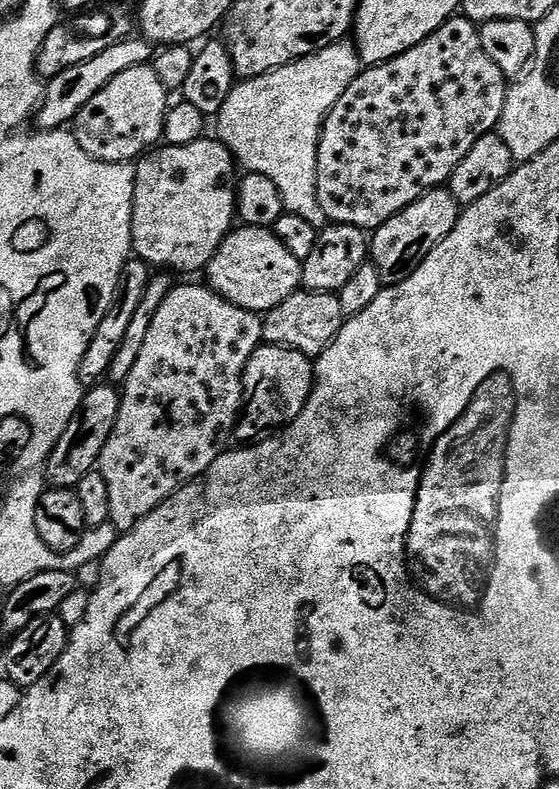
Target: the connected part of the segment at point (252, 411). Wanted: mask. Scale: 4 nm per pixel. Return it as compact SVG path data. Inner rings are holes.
M261 343L244 371L246 399L242 409L243 427L245 424L248 428L280 430L293 424L310 398L313 383L314 364L309 357L293 348Z

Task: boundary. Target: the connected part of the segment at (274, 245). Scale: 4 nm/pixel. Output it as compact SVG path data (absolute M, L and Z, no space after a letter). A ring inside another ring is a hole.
M240 226L228 233L206 269L207 287L247 312L266 314L301 287L302 261L294 258L275 234L265 228Z

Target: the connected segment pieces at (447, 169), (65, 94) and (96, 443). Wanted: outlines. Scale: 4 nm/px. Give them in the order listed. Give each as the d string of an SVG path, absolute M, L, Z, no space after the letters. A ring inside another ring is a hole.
M463 14L447 20L430 38L401 56L385 64L365 67L328 111L320 132L316 189L318 202L329 221L375 230L382 222L390 222L394 214L406 210L410 202L418 202L422 194L447 185L458 162L470 154L474 142L487 132L497 131L509 87L502 70L494 66L494 58L482 50L479 27Z
M143 38L117 39L110 46L106 46L106 50L102 50L102 54L94 54L94 58L90 58L86 62L78 62L78 66L70 66L70 70L62 70L62 74L47 81L44 99L41 100L40 107L34 116L35 127L45 132L55 132L71 125L75 121L76 115L82 110L82 106L86 106L86 102L90 102L90 98L94 98L94 94L98 94L98 90L102 90L107 84L114 82L114 78L118 78L118 74L122 74L122 70L130 70L143 64L151 65L153 60L154 48L149 41Z
M100 382L85 391L79 412L66 426L66 430L48 456L46 480L51 487L75 489L82 482L82 478L86 478L86 474L94 471L116 425L121 403L121 393L111 383Z

